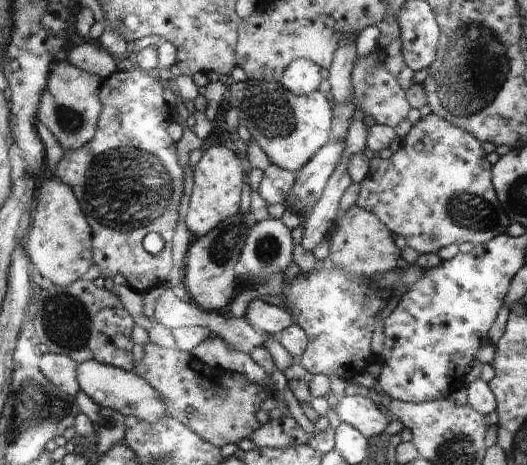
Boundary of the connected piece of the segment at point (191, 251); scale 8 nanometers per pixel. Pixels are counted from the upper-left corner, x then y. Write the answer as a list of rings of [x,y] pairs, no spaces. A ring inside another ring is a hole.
[[[239,212],[237,216],[219,224],[209,236],[201,236],[187,248],[187,254],[183,258],[183,284],[191,300],[203,310],[219,312],[235,302],[235,266],[239,266],[239,260],[247,246],[247,238],[253,228],[255,224],[247,226],[245,214]]]

